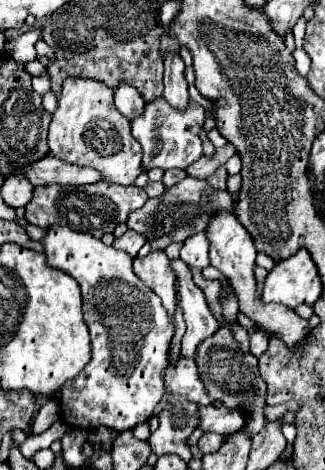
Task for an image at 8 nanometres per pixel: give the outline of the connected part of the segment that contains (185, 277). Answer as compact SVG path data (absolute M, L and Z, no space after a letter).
M171 259L171 269L175 273L179 305L187 323L187 331L181 339L181 355L193 359L199 341L211 337L211 333L215 333L215 329L219 327L219 321L213 317L203 291L195 285L191 269L181 259Z

